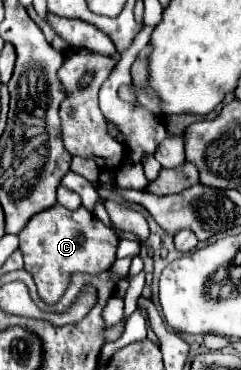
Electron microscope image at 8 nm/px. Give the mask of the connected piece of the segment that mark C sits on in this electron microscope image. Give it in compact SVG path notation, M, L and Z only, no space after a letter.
M60 204L32 216L30 224L18 234L24 268L34 276L38 294L46 304L56 304L68 286L72 272L102 272L116 260L118 236L112 228L104 226L84 206L68 210Z

